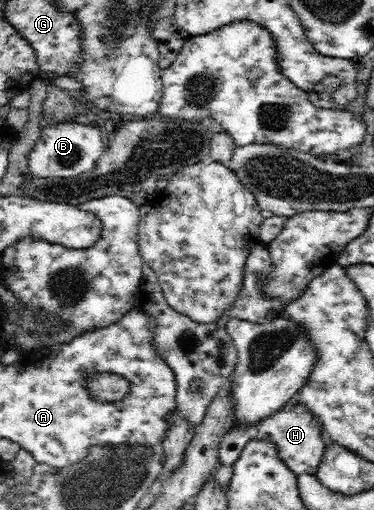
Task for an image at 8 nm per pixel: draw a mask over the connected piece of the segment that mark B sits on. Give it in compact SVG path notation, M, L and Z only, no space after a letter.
M64 121L63 123L55 123L55 125L49 125L45 129L40 129L39 139L36 141L34 148L28 155L28 168L29 175L35 177L75 177L75 175L81 175L81 173L87 173L95 167L97 159L101 157L105 150L105 146L102 140L103 129L96 126L85 125L78 122L71 123L70 121Z

